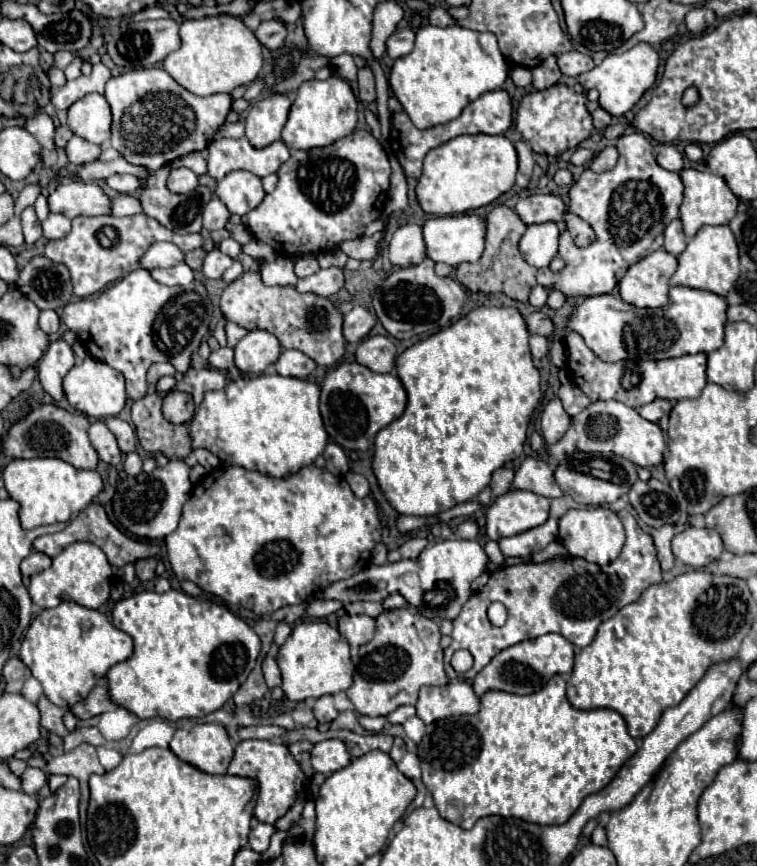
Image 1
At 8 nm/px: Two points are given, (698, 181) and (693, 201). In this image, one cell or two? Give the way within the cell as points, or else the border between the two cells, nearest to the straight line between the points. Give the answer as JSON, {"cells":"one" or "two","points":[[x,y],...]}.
{"cells":"one","points":[[694,191]]}

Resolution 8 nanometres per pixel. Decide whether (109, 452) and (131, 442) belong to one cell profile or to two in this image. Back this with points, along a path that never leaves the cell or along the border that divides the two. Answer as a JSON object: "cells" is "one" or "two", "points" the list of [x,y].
{"cells":"two","points":[[103,420],[106,426],[108,426],[108,430],[116,437],[118,446],[124,456]]}

